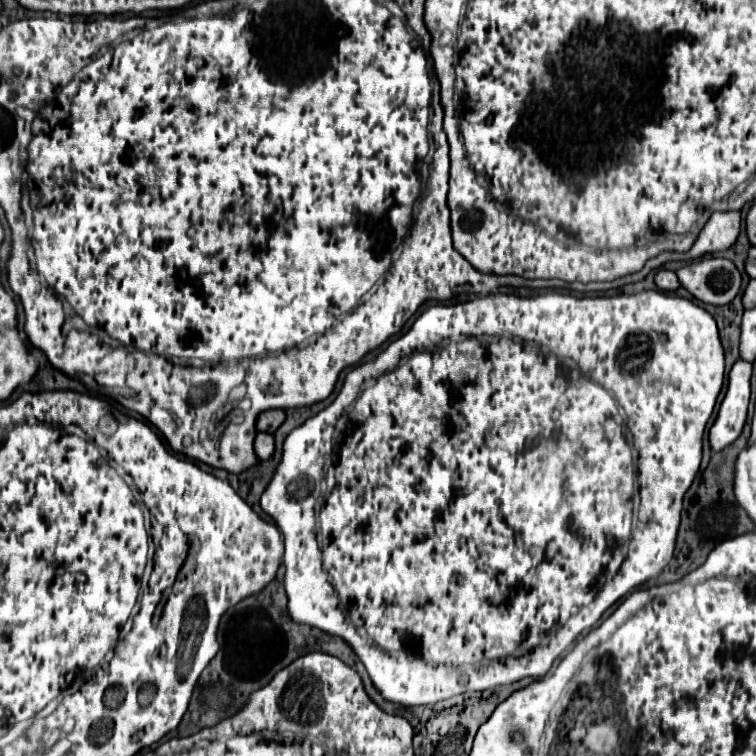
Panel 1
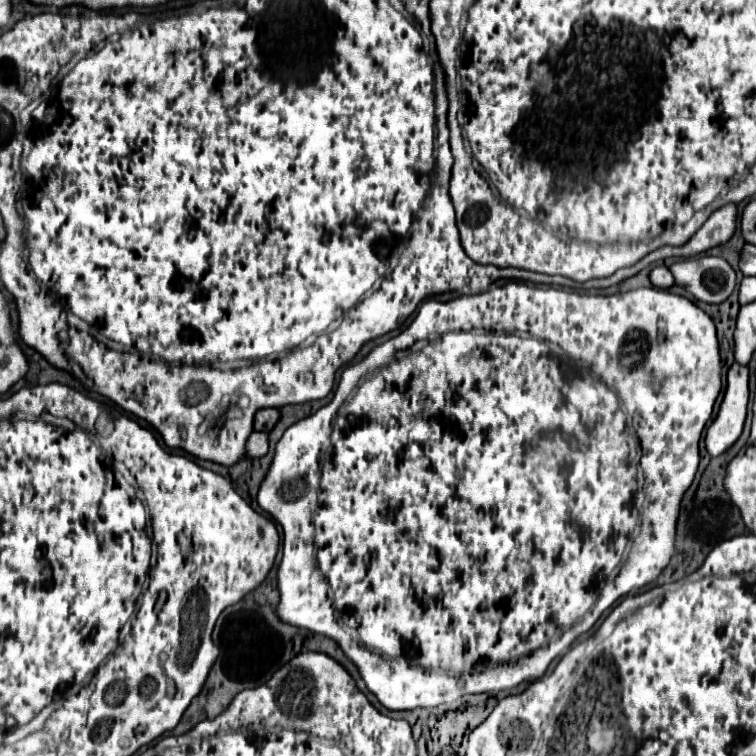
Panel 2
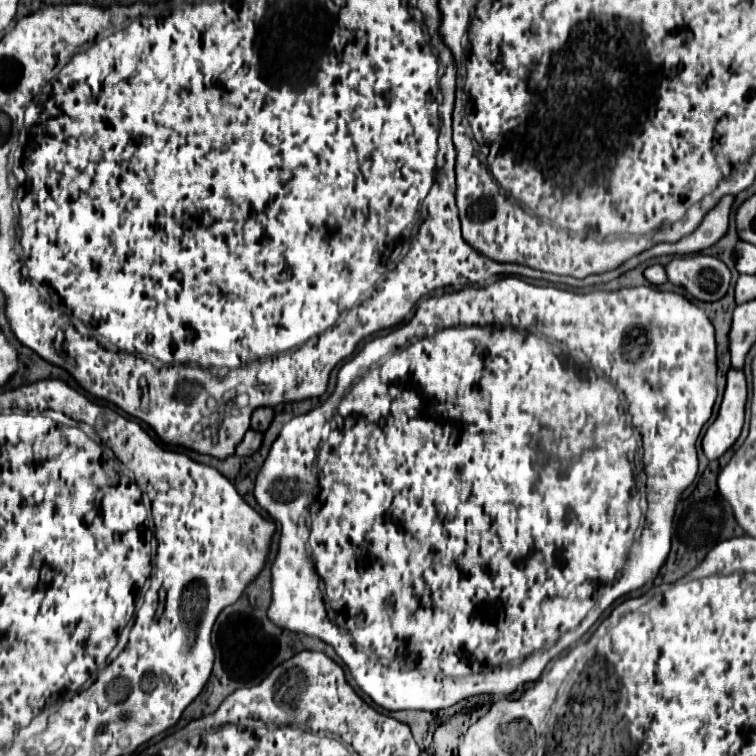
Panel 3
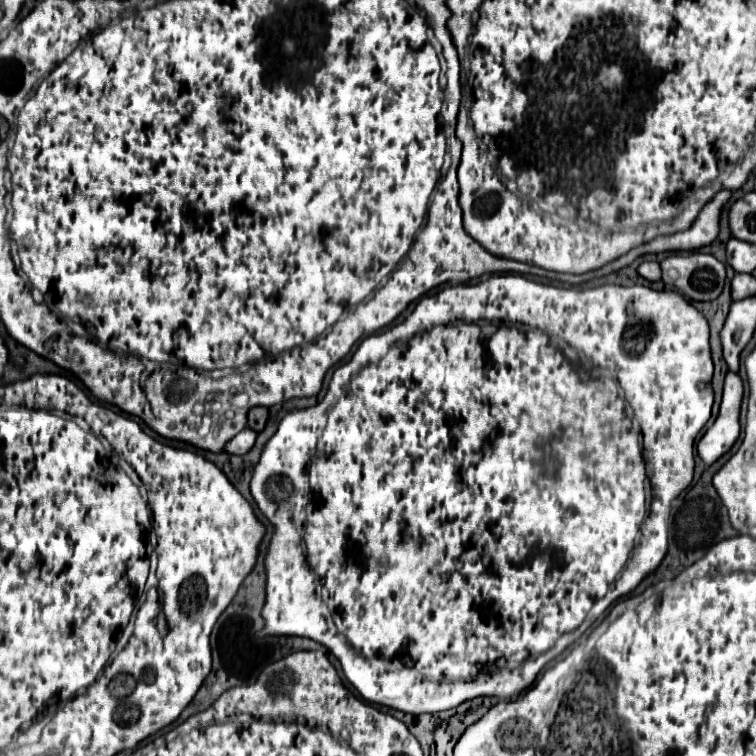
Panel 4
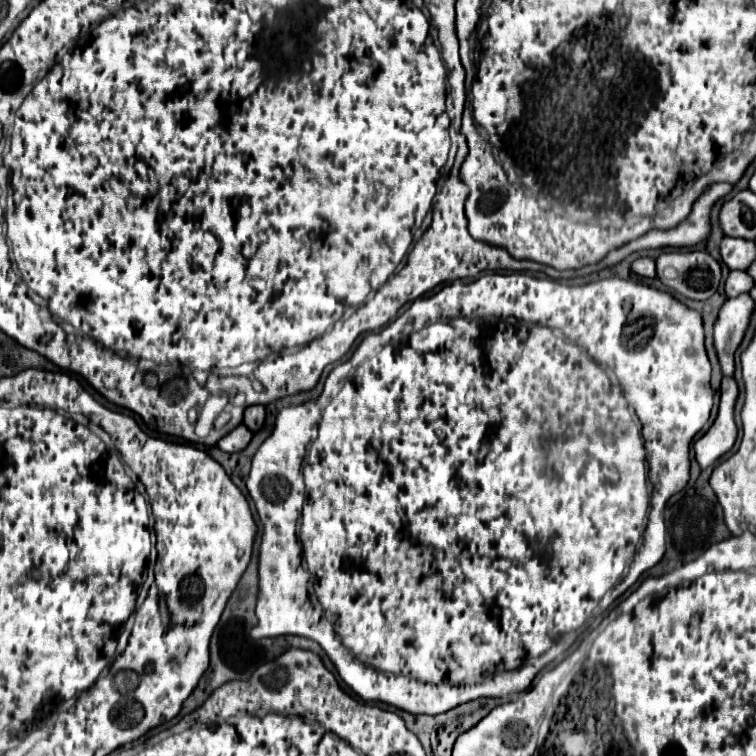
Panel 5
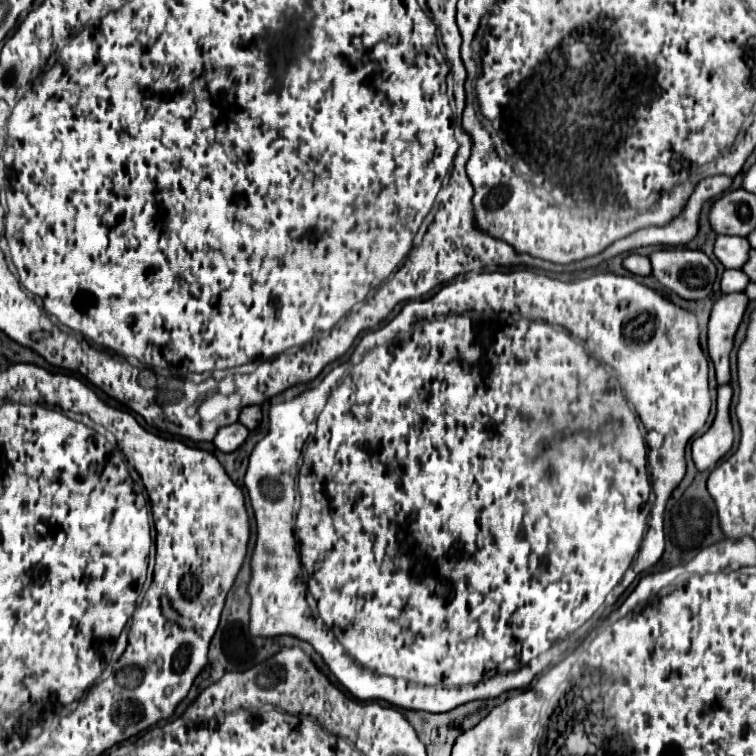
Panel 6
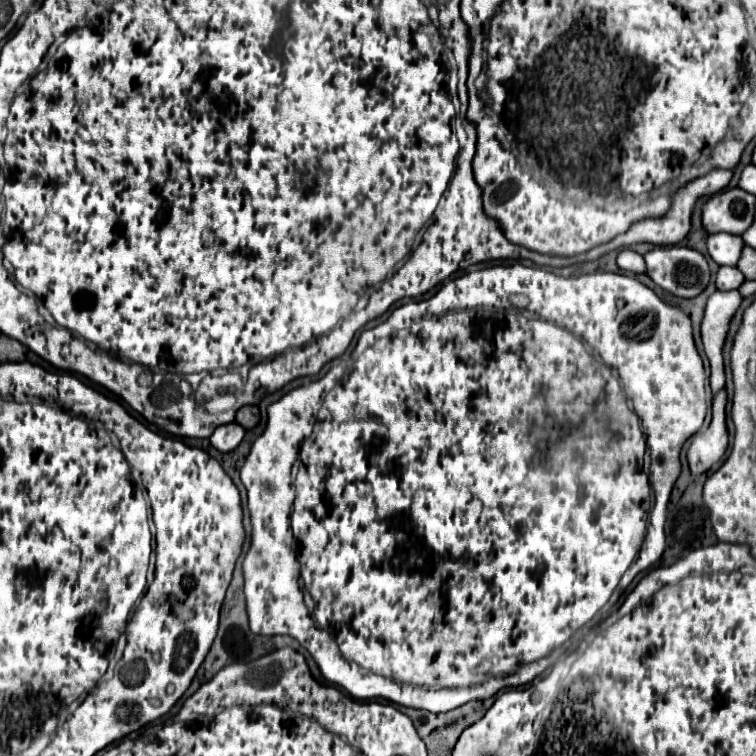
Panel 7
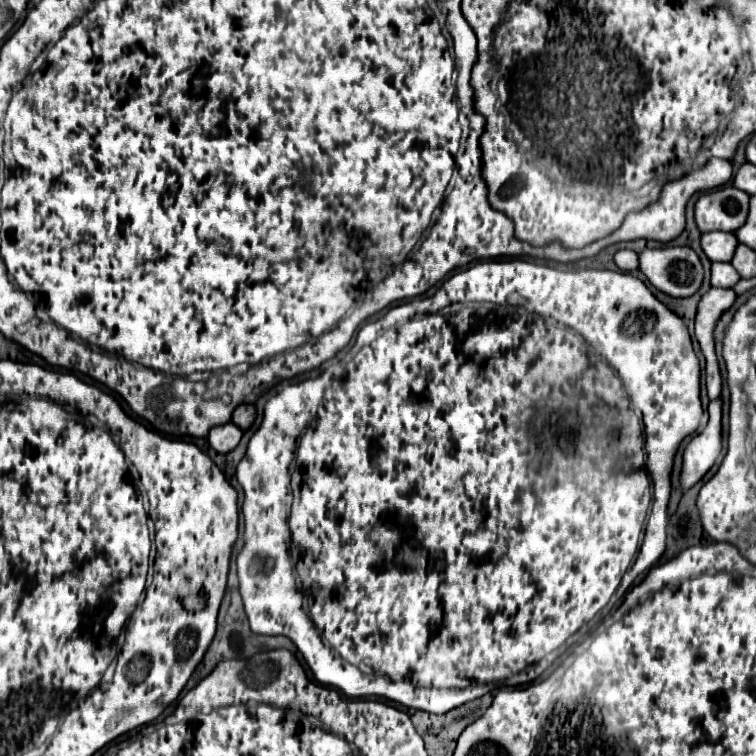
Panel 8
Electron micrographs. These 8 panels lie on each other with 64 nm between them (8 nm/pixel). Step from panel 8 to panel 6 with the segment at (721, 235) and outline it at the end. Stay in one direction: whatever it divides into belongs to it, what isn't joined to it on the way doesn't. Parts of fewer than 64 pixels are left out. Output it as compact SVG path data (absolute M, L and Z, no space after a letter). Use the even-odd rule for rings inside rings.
M718 236L714 244L714 254L726 268L742 268L748 262L750 250L748 238L740 236Z

